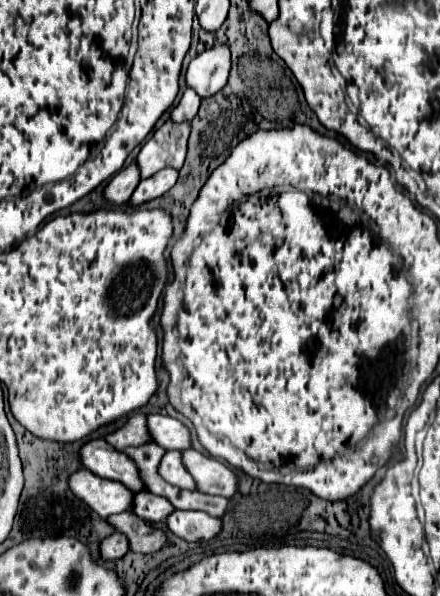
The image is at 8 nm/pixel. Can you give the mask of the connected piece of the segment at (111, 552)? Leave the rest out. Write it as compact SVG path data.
M114 532L112 536L104 538L104 540L102 540L102 544L100 544L102 558L106 558L106 560L122 558L128 550L130 550L130 544L128 544L126 536L124 536L124 534L120 534L120 532Z

